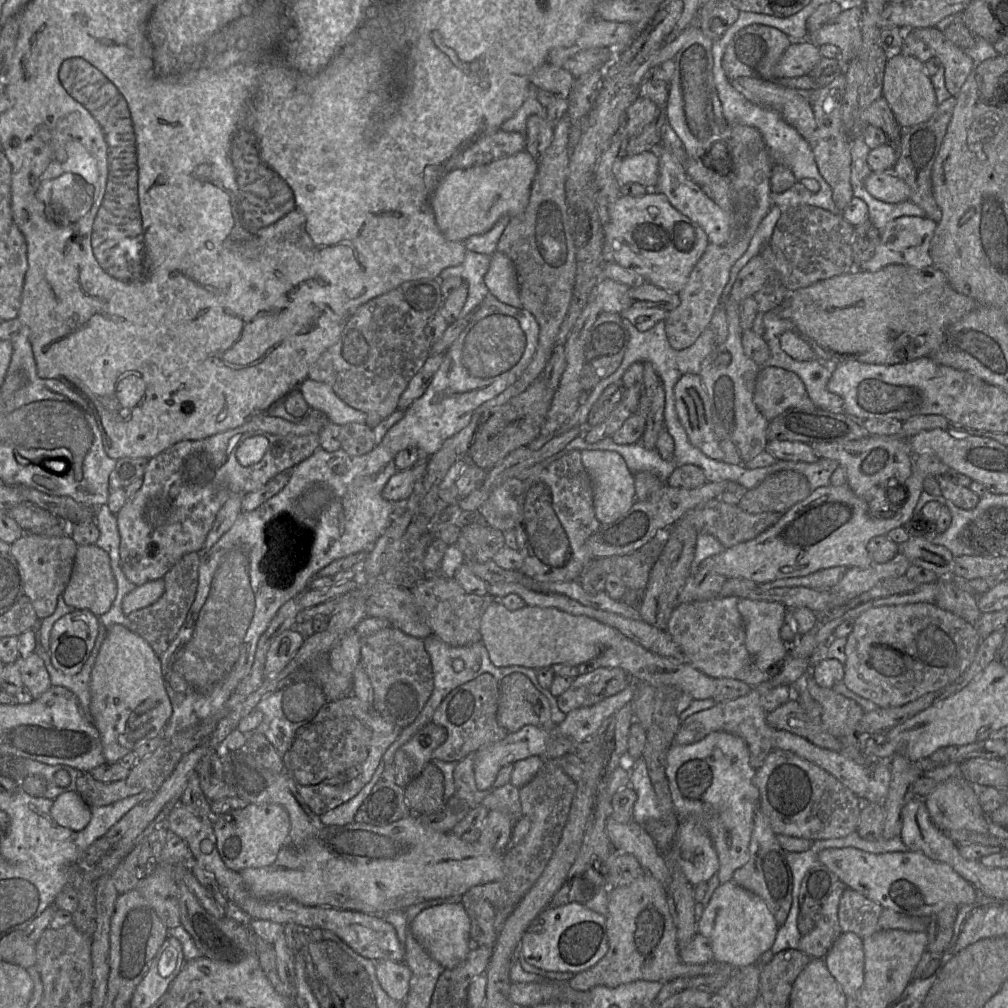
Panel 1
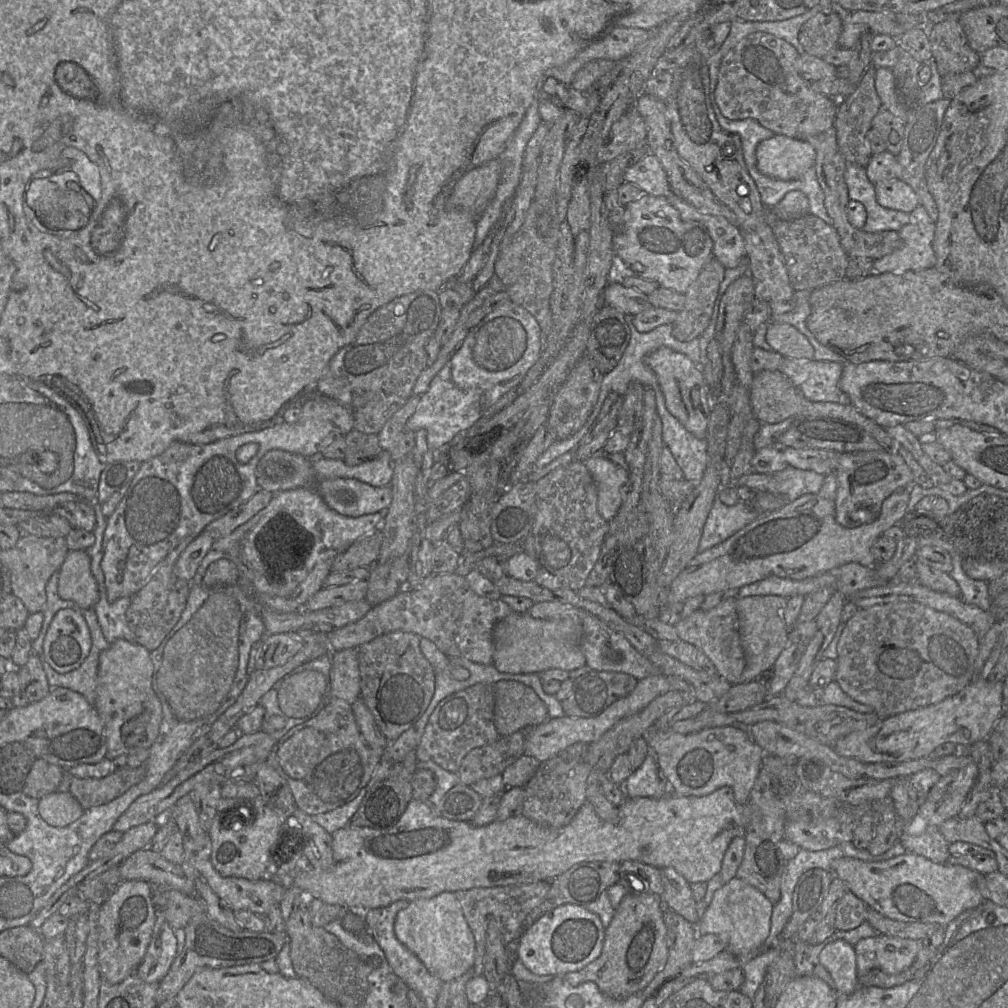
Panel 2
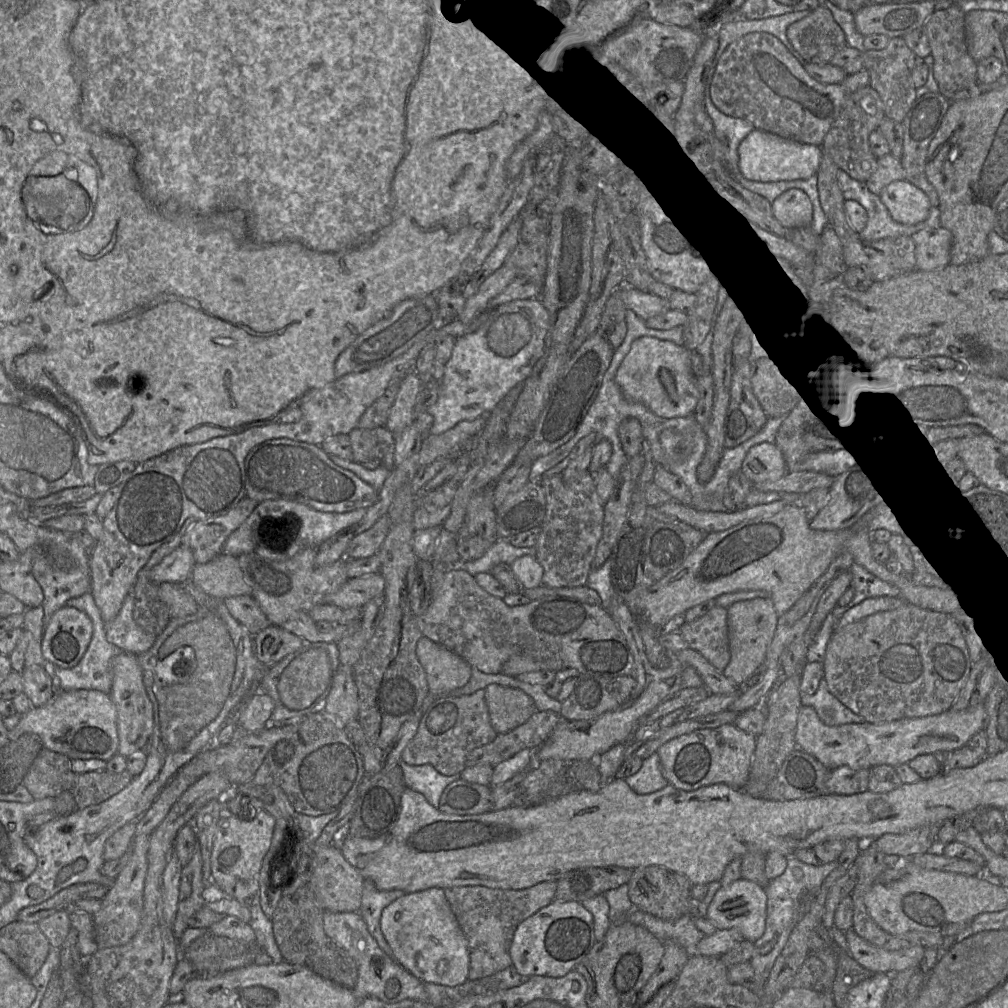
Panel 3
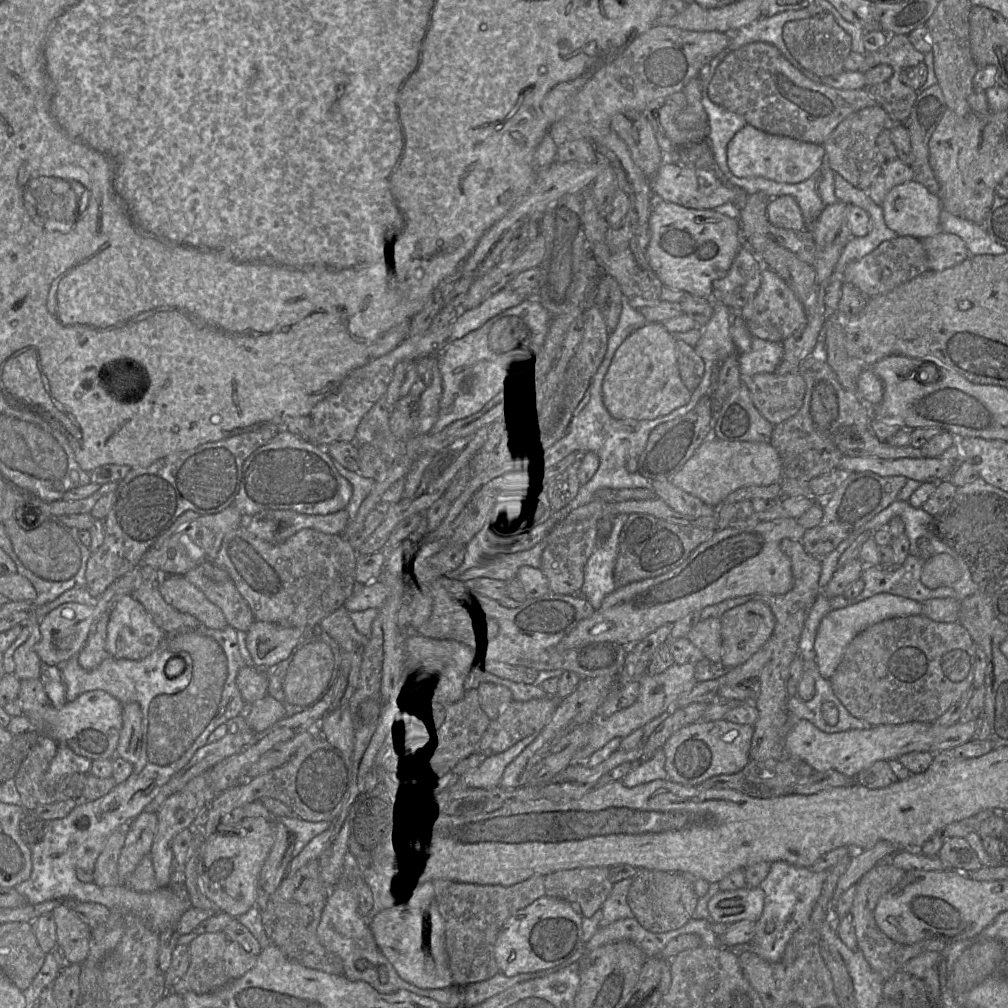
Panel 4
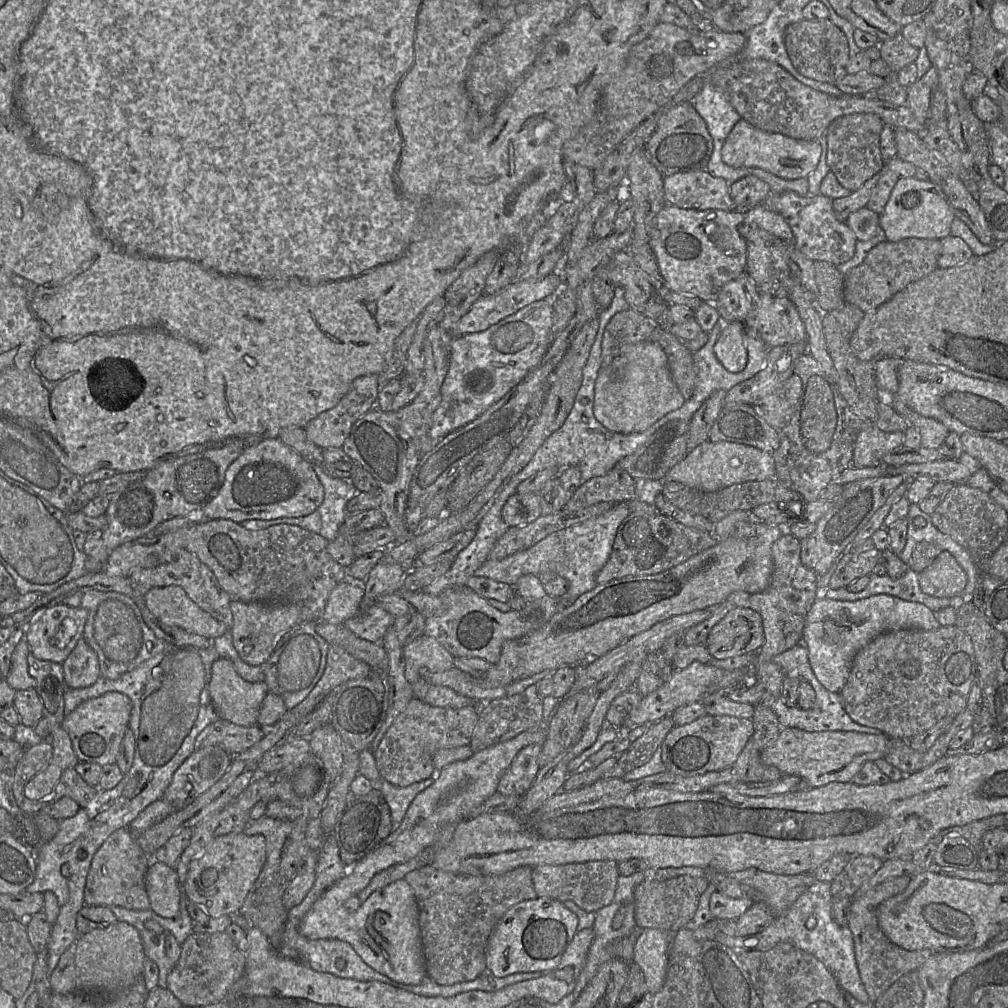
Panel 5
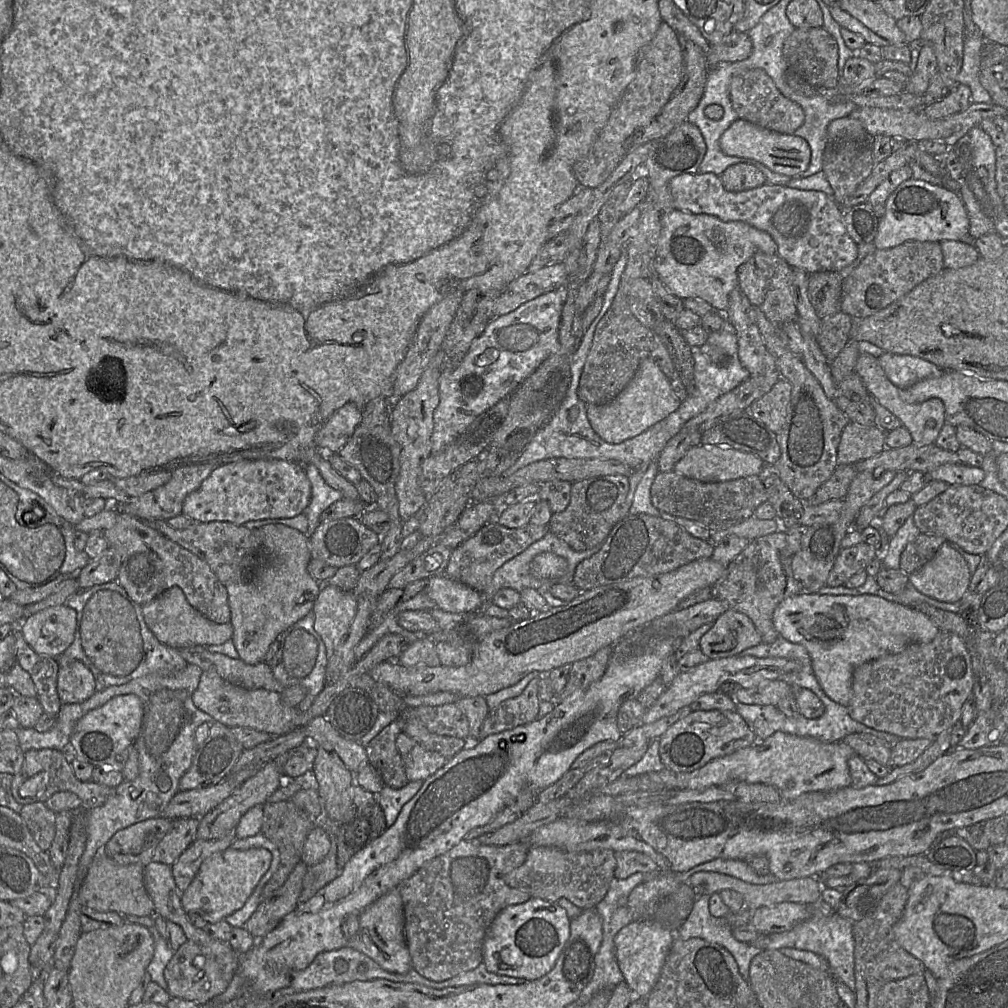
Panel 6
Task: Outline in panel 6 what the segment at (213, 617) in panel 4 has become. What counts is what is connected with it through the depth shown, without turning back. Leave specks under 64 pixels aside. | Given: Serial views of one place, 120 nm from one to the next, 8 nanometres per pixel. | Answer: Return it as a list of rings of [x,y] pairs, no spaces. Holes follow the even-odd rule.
[[[173,586],[151,601],[142,605],[145,623],[155,637],[163,644],[175,649],[191,645],[220,645],[232,639],[233,626],[231,622],[217,624],[190,605],[180,587]]]

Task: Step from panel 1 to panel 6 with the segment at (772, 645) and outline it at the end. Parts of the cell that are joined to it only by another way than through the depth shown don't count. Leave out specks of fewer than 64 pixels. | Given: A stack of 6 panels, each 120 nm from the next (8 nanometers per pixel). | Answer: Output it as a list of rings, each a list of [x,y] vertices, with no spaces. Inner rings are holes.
[[[730,608],[701,637],[698,648],[709,659],[721,659],[737,656],[760,643],[762,636],[752,620],[744,613]]]

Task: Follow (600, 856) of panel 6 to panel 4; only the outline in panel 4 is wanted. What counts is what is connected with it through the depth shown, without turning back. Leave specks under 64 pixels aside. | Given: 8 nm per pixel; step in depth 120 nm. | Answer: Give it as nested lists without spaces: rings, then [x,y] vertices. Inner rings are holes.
[[[575,868],[547,874],[544,876],[545,896],[578,903],[583,915],[592,917],[613,888],[609,868]]]

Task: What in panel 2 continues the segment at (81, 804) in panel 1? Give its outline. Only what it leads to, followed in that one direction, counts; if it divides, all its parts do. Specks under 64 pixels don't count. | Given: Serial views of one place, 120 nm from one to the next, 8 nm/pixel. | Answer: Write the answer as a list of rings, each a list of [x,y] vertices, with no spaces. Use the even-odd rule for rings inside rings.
[[[54,792],[41,798],[38,803],[41,817],[53,827],[65,827],[77,821],[84,809],[69,792]]]

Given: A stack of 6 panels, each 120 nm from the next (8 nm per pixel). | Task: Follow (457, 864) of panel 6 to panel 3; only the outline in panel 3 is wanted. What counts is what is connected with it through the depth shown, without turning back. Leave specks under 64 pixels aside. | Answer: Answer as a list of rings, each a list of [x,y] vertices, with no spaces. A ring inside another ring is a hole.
[[[545,881],[521,890],[484,886],[444,889],[451,910],[467,939],[470,957],[468,980],[494,975],[512,965],[509,948],[517,926],[550,904],[554,900],[556,888],[556,881]]]

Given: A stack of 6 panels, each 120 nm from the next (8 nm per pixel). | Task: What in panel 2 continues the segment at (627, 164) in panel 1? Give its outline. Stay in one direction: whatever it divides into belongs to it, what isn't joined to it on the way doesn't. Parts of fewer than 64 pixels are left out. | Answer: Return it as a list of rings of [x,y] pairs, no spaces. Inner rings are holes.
[[[647,153],[624,174],[624,181],[638,186],[644,194],[669,197],[674,194],[661,162],[653,153]]]

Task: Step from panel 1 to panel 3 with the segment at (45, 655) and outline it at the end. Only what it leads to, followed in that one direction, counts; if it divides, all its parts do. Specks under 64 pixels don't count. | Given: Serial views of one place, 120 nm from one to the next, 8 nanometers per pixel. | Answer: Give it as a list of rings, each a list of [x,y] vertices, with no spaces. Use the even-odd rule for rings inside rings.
[[[91,591],[79,597],[69,599],[67,606],[75,607],[88,615],[93,624],[93,636],[87,650],[76,666],[72,668],[60,668],[50,665],[56,689],[61,691],[98,690],[110,694],[113,683],[112,660],[124,651],[108,642],[106,638],[106,625]]]

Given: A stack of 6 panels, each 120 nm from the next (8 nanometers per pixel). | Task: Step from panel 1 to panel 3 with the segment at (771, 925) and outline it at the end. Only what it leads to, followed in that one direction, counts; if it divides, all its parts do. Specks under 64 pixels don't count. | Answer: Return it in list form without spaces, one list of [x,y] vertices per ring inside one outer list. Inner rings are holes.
[[[741,878],[727,887],[721,887],[715,893],[705,917],[717,930],[736,928],[745,940],[755,942],[762,937],[765,931],[766,912],[767,895],[764,888],[752,881]]]

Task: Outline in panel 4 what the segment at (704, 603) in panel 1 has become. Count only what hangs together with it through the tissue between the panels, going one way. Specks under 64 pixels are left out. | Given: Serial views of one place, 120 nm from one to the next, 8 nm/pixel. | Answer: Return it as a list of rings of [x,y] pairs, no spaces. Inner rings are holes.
[[[719,618],[701,619],[686,638],[703,653],[706,659],[721,662],[723,648]]]

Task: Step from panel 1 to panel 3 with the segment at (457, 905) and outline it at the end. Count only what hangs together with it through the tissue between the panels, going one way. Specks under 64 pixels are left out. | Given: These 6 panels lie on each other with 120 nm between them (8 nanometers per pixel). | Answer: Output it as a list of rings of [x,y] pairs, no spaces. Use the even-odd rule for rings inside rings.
[[[432,887],[405,893],[384,908],[381,931],[395,961],[423,983],[454,987],[468,980],[468,943],[446,899],[445,890]]]

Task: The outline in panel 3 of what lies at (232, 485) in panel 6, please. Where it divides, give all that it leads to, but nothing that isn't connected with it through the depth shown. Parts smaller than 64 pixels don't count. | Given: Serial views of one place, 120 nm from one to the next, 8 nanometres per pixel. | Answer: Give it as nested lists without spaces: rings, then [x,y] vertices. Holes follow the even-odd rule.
[[[275,438],[255,446],[245,459],[246,498],[258,503],[288,500],[323,512],[344,513],[373,505],[378,490],[353,472],[334,464],[321,446]]]

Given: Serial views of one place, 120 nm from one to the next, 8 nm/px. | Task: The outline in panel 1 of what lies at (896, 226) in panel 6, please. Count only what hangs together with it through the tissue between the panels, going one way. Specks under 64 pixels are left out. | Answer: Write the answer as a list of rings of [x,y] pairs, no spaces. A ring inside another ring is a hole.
[[[871,172],[864,185],[874,198],[886,203],[906,201],[910,196],[908,185],[892,172]]]

